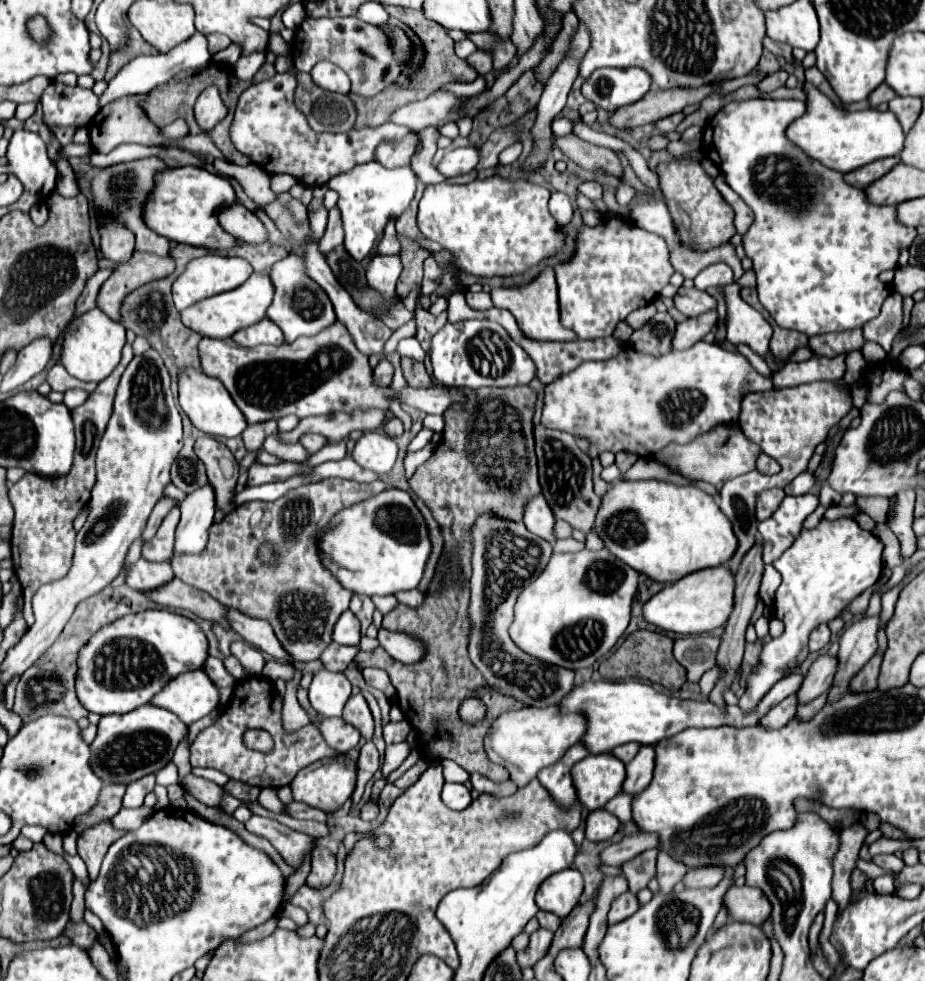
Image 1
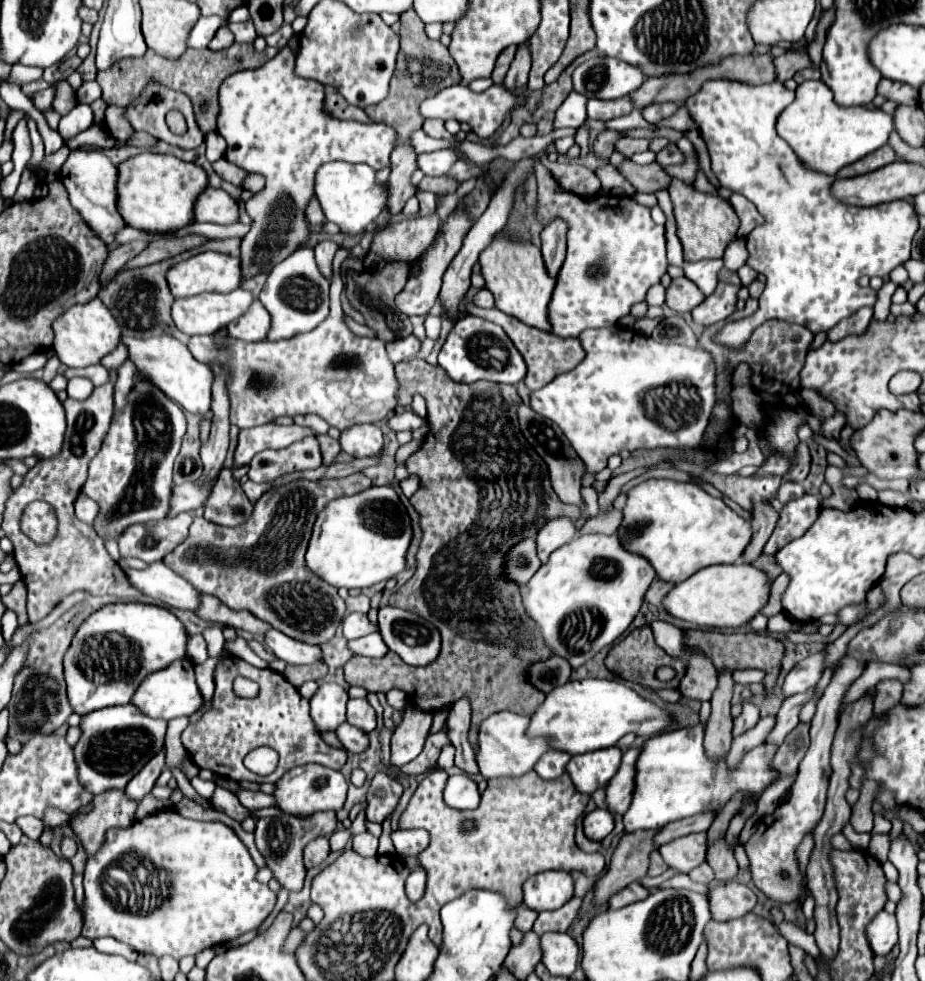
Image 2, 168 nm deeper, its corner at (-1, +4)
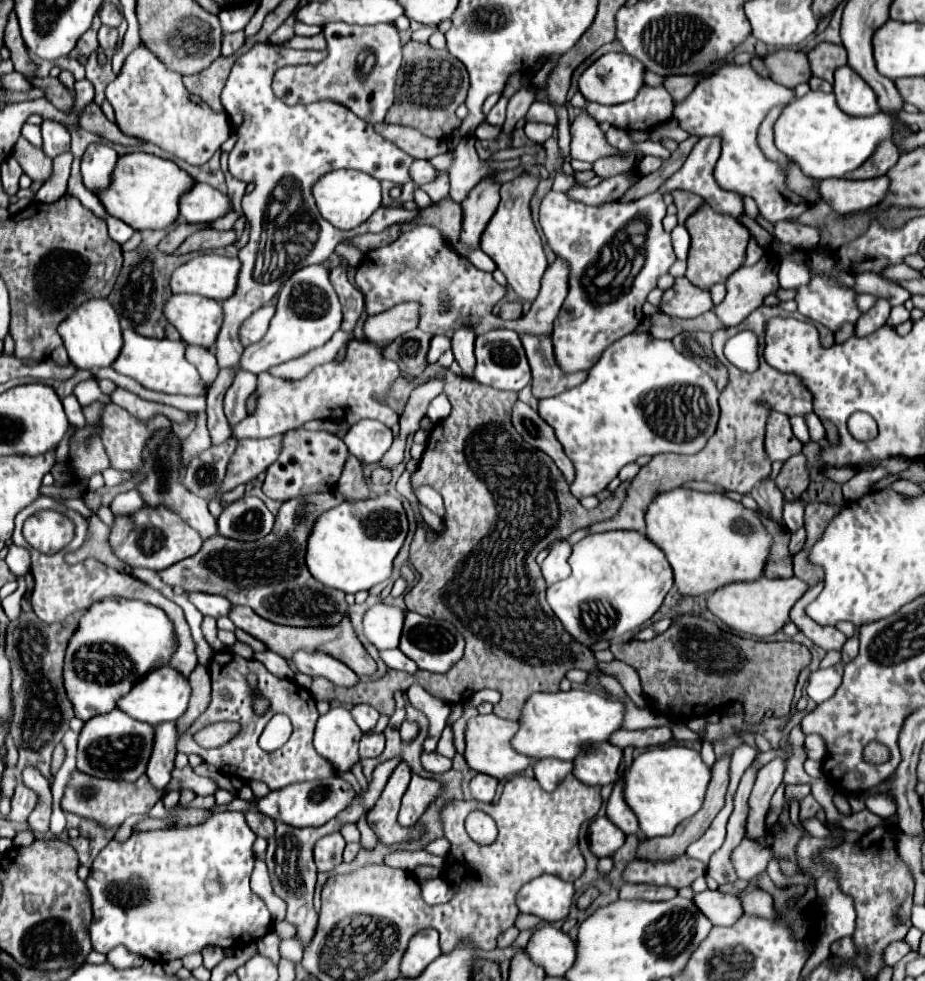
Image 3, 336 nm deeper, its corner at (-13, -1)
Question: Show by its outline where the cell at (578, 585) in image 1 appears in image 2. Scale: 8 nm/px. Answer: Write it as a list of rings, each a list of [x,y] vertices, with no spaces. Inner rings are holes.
[[[583,534],[551,552],[549,562],[535,572],[535,576],[521,588],[521,594],[529,616],[539,624],[545,644],[557,656],[567,658],[573,668],[579,668],[587,660],[591,660],[601,648],[611,646],[629,628],[643,604],[643,596],[653,578],[655,570],[649,560],[625,550],[617,534]]]

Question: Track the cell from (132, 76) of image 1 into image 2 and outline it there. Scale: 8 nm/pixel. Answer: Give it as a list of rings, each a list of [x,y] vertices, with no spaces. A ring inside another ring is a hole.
[[[201,16],[189,36],[189,48],[197,48],[197,50],[207,48],[207,44],[215,36],[215,32],[223,26],[223,22],[225,20],[219,16]]]

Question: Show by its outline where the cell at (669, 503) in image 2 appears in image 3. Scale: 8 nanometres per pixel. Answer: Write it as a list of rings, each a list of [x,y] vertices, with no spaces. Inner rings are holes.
[[[683,487],[659,493],[645,513],[645,523],[645,537],[665,553],[675,575],[675,585],[683,595],[707,595],[711,589],[727,585],[727,581],[753,581],[755,577],[763,575],[765,557],[771,547],[771,535],[765,531],[755,511],[745,509],[741,503],[731,501],[721,493],[701,493]]]

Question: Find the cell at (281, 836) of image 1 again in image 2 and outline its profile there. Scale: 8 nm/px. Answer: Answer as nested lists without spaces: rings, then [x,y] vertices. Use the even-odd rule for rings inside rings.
[[[315,812],[305,818],[295,816],[279,816],[279,818],[259,818],[255,828],[255,844],[265,858],[267,868],[271,868],[273,878],[289,892],[299,892],[305,880],[305,866],[303,866],[303,848],[309,840],[333,834],[337,826],[335,812]]]

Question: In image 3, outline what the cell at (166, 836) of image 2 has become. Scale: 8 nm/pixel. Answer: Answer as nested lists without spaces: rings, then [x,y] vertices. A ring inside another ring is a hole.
[[[231,811],[215,813],[209,821],[195,825],[195,827],[187,825],[187,827],[167,827],[167,829],[157,829],[157,831],[135,831],[125,841],[111,839],[101,849],[101,853],[95,857],[95,861],[91,865],[91,875],[87,879],[87,889],[89,889],[91,901],[93,901],[93,921],[91,921],[91,927],[89,927],[93,949],[99,951],[99,953],[109,953],[113,947],[117,947],[121,943],[137,955],[143,955],[143,957],[157,961],[157,963],[165,963],[169,959],[183,959],[185,955],[201,953],[205,947],[231,949],[235,945],[253,943],[253,941],[265,937],[273,927],[273,919],[271,919],[271,913],[269,913],[265,901],[259,895],[255,895],[251,891],[251,885],[249,885],[253,867],[255,867],[255,859],[257,859],[255,853],[253,853],[253,841],[255,841],[255,833],[249,829],[243,813],[231,813]]]

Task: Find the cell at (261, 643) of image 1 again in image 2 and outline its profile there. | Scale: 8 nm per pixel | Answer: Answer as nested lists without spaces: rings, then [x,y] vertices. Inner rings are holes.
[[[269,630],[265,634],[265,644],[273,650],[273,654],[279,660],[283,660],[287,664],[293,664],[293,666],[315,664],[315,662],[323,660],[321,646],[291,640],[289,636],[283,636],[283,632],[279,632],[279,630]]]

